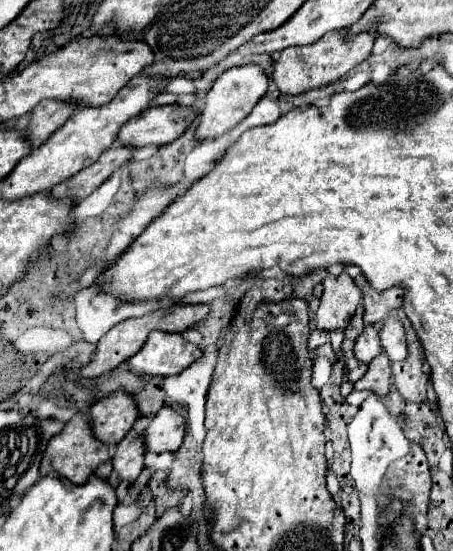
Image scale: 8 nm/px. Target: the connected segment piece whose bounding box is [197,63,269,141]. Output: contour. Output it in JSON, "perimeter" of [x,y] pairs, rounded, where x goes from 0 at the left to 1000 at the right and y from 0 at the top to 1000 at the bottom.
{"perimeter":[[[545,114],[545,118],[528,118],[528,122],[510,122],[510,125],[492,129],[479,140],[475,154],[466,158],[466,165],[457,169],[457,191],[453,191],[448,205],[439,209],[435,249],[444,256],[453,256],[453,252],[479,252],[497,238],[506,238],[510,230],[519,230],[523,223],[532,223],[554,205],[554,198],[563,194],[563,187],[585,172],[589,151],[594,151],[589,132],[567,114]]]}

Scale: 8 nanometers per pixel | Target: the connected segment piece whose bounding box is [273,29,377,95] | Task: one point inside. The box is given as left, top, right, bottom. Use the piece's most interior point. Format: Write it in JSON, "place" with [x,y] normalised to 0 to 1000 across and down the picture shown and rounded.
{"place":[662,123]}

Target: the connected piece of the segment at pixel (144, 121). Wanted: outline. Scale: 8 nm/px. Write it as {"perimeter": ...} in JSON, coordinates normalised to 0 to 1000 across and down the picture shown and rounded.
{"perimeter":[[[400,191],[329,194],[311,209],[280,220],[263,238],[263,256],[289,267],[320,263],[369,263],[400,249],[408,234],[426,223],[435,201]]]}

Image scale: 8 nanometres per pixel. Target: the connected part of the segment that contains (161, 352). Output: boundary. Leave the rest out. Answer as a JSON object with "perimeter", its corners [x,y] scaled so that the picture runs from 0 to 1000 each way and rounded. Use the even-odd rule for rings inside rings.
{"perimeter":[[[333,601],[329,615],[320,619],[320,626],[307,633],[307,641],[298,641],[280,662],[285,670],[294,670],[307,681],[351,681],[351,684],[373,684],[373,681],[391,681],[404,670],[413,670],[426,655],[435,655],[444,648],[444,633],[417,619],[408,619],[395,604],[364,604],[364,601]]]}

